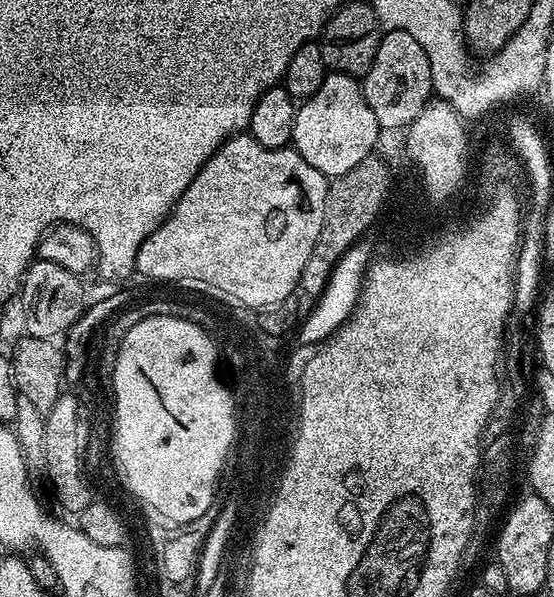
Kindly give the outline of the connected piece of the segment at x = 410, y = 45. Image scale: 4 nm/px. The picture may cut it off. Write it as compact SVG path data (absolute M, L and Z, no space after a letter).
M406 30L385 31L376 48L376 56L360 85L368 108L376 112L376 120L383 131L401 131L409 127L432 98L430 61L424 48L416 44L416 36L408 36Z

